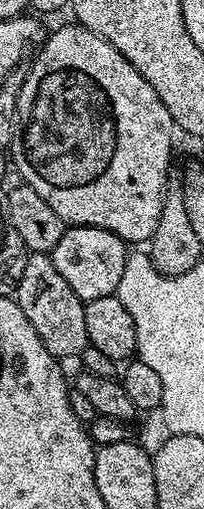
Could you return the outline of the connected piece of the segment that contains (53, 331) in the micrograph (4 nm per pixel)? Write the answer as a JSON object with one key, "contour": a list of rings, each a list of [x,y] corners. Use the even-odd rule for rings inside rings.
{"contour":[[[30,253],[27,254],[24,273],[18,282],[16,302],[32,321],[32,329],[40,333],[40,341],[44,341],[44,349],[52,353],[55,359],[66,361],[69,355],[81,356],[82,351],[88,345],[86,341],[86,330],[84,329],[84,300],[72,293],[72,285],[60,277],[56,265],[52,262],[49,254]]]}

